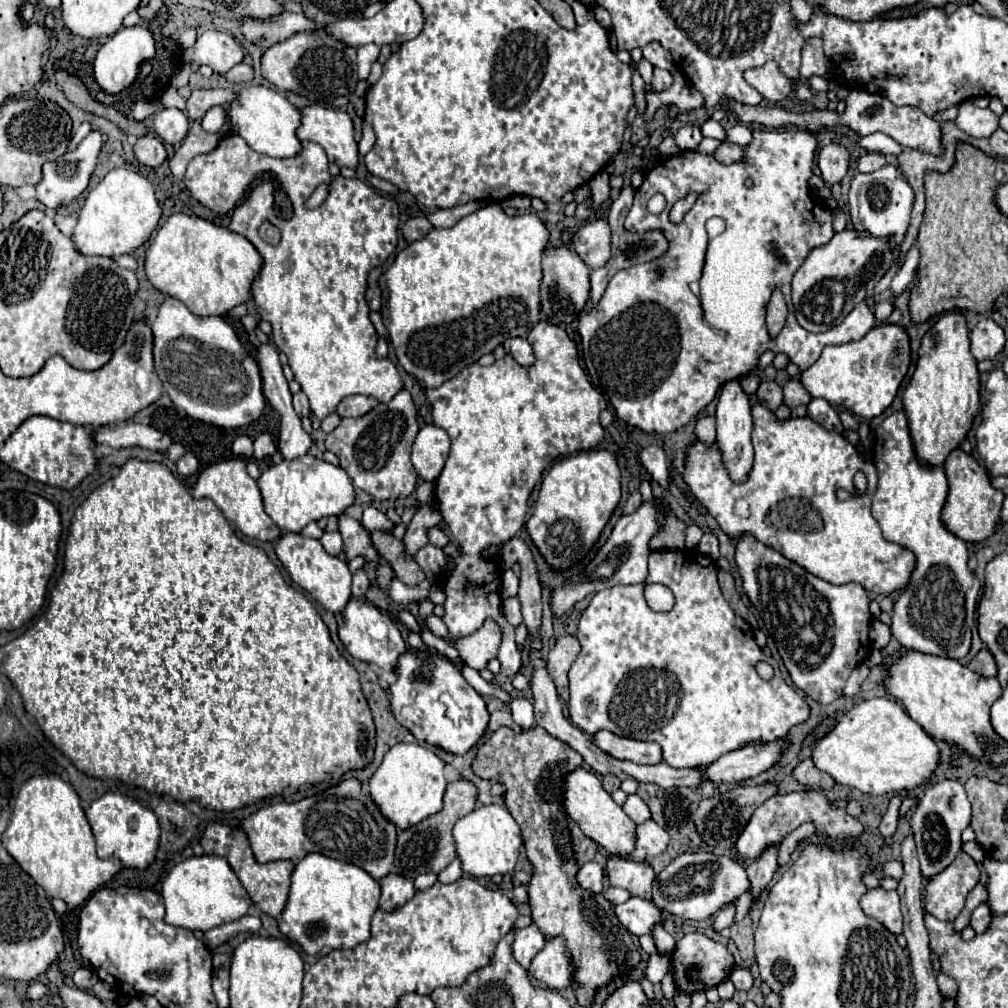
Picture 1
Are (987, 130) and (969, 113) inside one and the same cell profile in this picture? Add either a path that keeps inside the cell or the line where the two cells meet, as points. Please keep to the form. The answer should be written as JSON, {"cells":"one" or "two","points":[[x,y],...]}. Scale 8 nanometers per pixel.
{"cells":"one","points":[[983,129]]}

